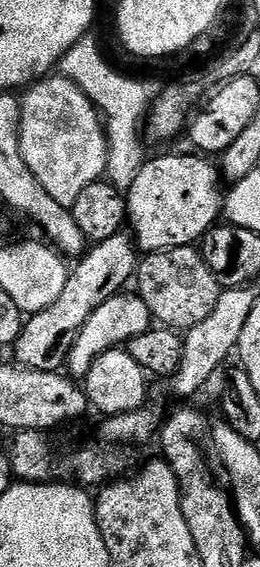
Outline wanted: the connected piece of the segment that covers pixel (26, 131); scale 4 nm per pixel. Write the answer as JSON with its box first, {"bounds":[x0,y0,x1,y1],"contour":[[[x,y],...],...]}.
{"bounds":[20,74,109,209],"contour":[[[62,74],[40,79],[25,93],[20,112],[23,160],[47,192],[72,209],[83,189],[100,181],[108,171],[109,142],[100,111],[75,81]]]}

